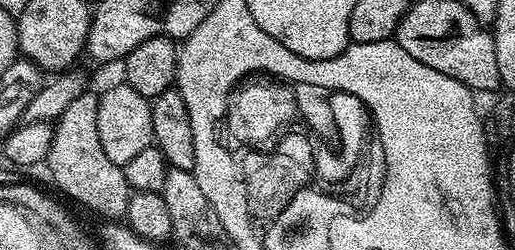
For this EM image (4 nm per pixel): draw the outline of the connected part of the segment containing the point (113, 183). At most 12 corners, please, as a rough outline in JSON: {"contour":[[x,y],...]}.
{"contour":[[85,91],[55,122],[46,168],[69,202],[100,219],[130,203],[123,168],[98,139]]}

